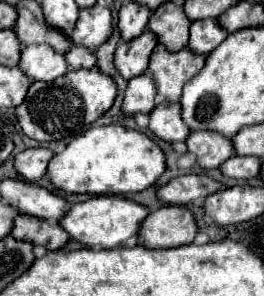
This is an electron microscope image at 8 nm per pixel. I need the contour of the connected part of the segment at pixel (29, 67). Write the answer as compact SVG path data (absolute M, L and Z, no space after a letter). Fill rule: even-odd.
M47 44L25 46L21 50L17 68L23 70L23 74L27 74L27 78L45 80L45 82L51 82L69 70L63 54L53 52L53 48Z

